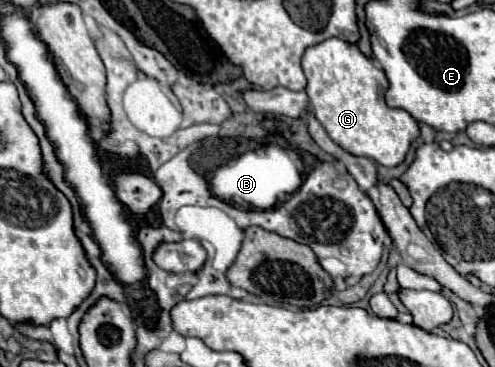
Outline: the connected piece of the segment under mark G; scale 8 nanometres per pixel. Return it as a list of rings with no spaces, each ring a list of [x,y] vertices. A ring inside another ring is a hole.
[[[332,36],[306,48],[302,68],[308,78],[306,94],[310,108],[336,144],[356,156],[374,158],[384,166],[398,166],[406,158],[410,142],[418,136],[418,124],[402,108],[390,108],[384,102],[388,88],[386,74],[360,52],[358,44]]]

